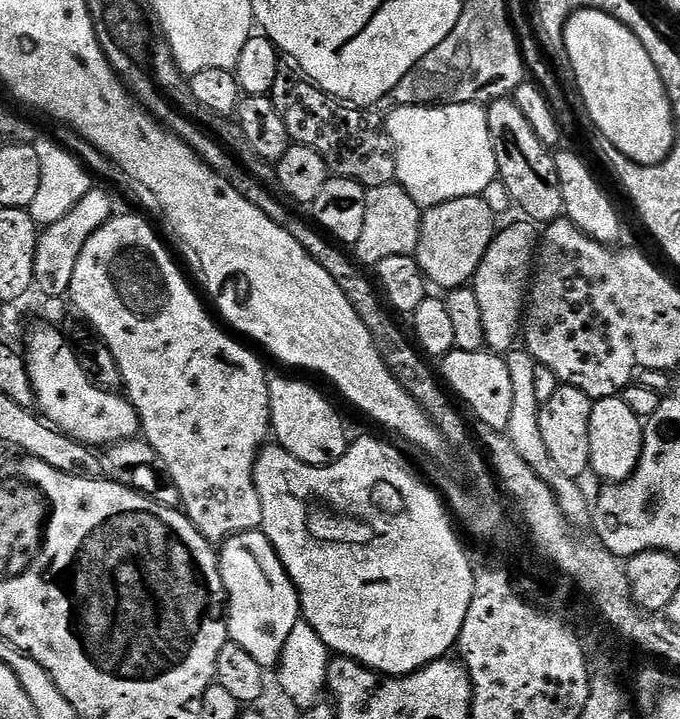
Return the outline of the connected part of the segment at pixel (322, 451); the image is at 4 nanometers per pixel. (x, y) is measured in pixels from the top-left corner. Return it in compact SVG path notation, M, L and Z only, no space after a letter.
M268 380L268 405L270 406L270 432L275 443L287 450L296 460L313 466L332 464L344 457L348 450L350 436L344 433L344 424L340 421L338 413L332 409L332 404L316 388L303 384L300 380Z

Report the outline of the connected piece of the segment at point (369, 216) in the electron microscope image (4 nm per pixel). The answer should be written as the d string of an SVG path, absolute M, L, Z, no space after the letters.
M395 182L367 189L364 197L366 214L362 222L362 234L354 245L355 259L361 265L375 266L382 262L382 258L413 255L420 237L421 208Z

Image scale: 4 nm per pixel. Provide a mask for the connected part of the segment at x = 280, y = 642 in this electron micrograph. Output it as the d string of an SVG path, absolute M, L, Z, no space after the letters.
M263 530L240 532L223 541L218 548L218 559L231 643L242 646L260 669L275 669L290 630L302 620L300 595Z

